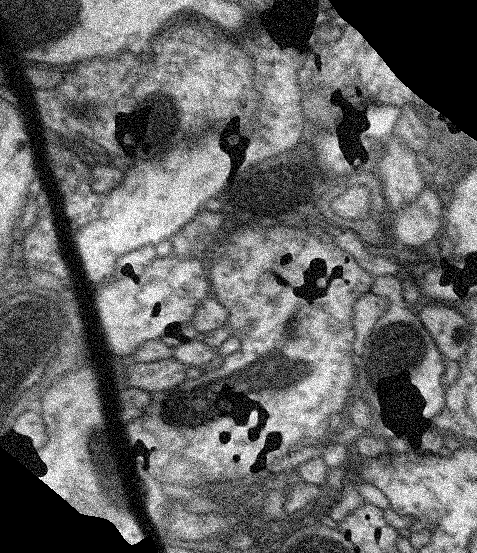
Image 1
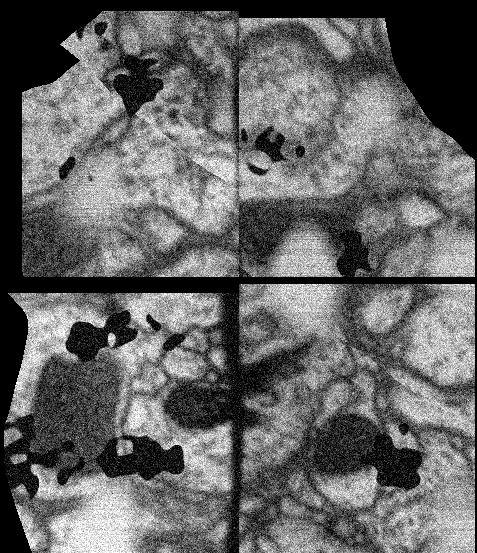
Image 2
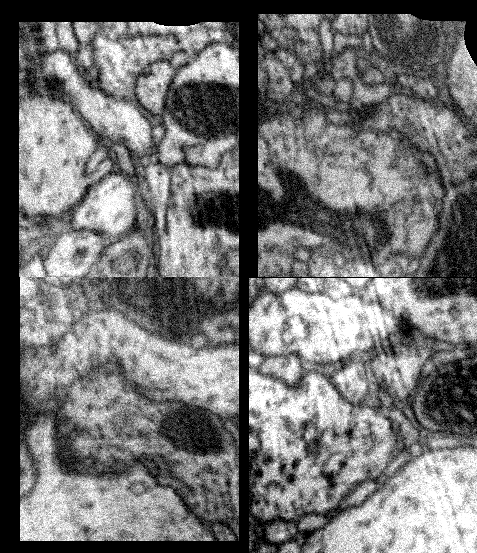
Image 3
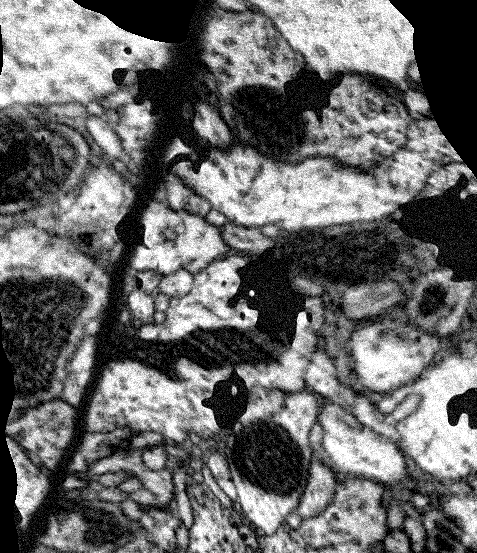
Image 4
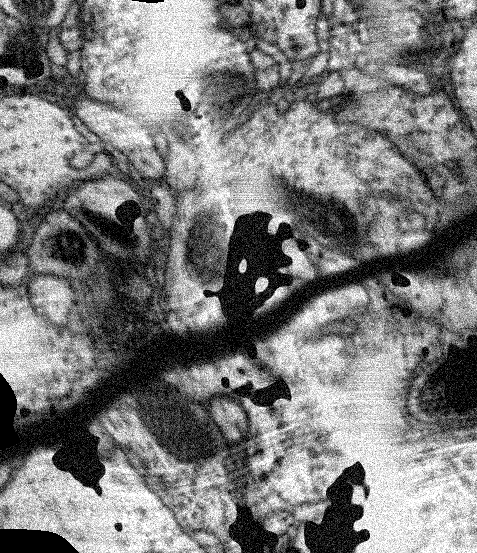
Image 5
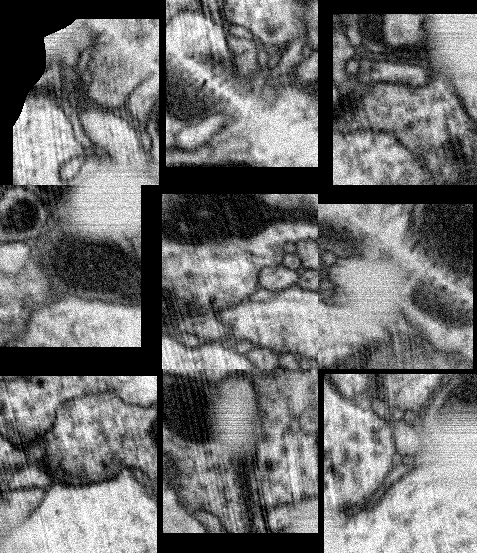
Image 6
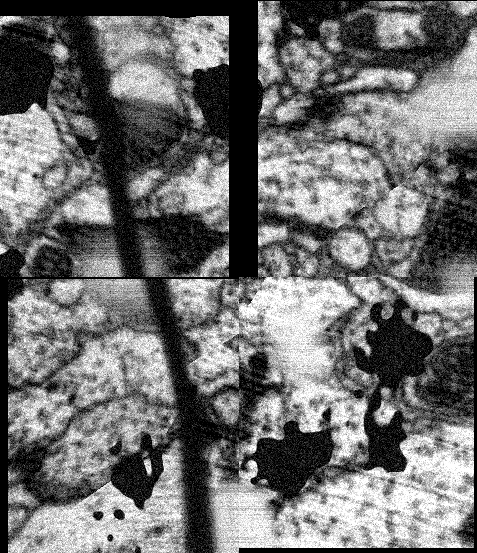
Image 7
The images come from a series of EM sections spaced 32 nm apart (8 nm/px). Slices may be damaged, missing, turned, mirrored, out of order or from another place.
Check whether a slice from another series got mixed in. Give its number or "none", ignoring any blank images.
none

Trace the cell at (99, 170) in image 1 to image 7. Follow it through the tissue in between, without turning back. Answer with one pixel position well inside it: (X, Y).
(228, 404)

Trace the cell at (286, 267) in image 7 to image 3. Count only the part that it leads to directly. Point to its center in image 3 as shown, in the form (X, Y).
(322, 269)

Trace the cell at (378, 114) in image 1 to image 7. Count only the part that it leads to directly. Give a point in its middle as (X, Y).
(65, 291)

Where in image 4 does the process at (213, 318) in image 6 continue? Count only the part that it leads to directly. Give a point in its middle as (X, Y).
(247, 240)

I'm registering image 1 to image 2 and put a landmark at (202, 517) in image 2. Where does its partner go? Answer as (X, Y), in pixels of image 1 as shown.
(258, 496)

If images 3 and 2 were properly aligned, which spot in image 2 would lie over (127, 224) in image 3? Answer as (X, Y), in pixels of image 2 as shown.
(355, 294)

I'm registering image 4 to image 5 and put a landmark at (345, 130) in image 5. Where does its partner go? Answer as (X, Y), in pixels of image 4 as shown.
(116, 420)

